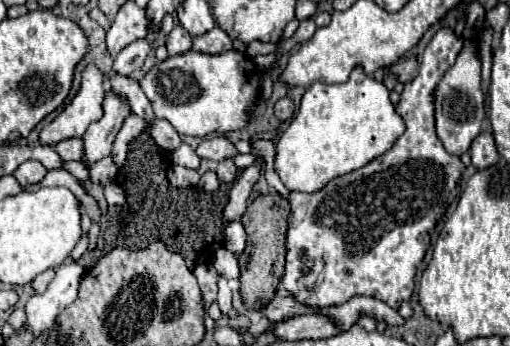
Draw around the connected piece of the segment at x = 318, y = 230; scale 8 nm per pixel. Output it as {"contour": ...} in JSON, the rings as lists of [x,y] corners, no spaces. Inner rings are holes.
{"contour":[[[449,28],[439,30],[427,44],[419,64],[419,74],[409,84],[405,84],[401,92],[397,114],[405,122],[405,132],[397,138],[391,150],[387,150],[383,156],[375,158],[367,166],[335,178],[315,194],[301,192],[289,194],[291,216],[287,230],[287,264],[285,264],[287,272],[281,284],[295,296],[295,300],[307,302],[311,306],[333,306],[343,304],[353,296],[369,296],[397,310],[401,302],[411,298],[415,288],[413,278],[417,266],[421,264],[427,252],[429,236],[437,220],[445,214],[449,202],[455,198],[457,182],[465,168],[459,156],[453,156],[449,152],[445,154],[445,148],[435,134],[435,116],[433,116],[435,112],[433,88],[443,78],[447,68],[453,66],[457,54],[461,52],[461,46],[463,40],[457,38],[455,32]],[[301,250],[305,250],[305,256],[299,256]],[[303,266],[309,266],[311,272],[301,274],[299,270]]]}

